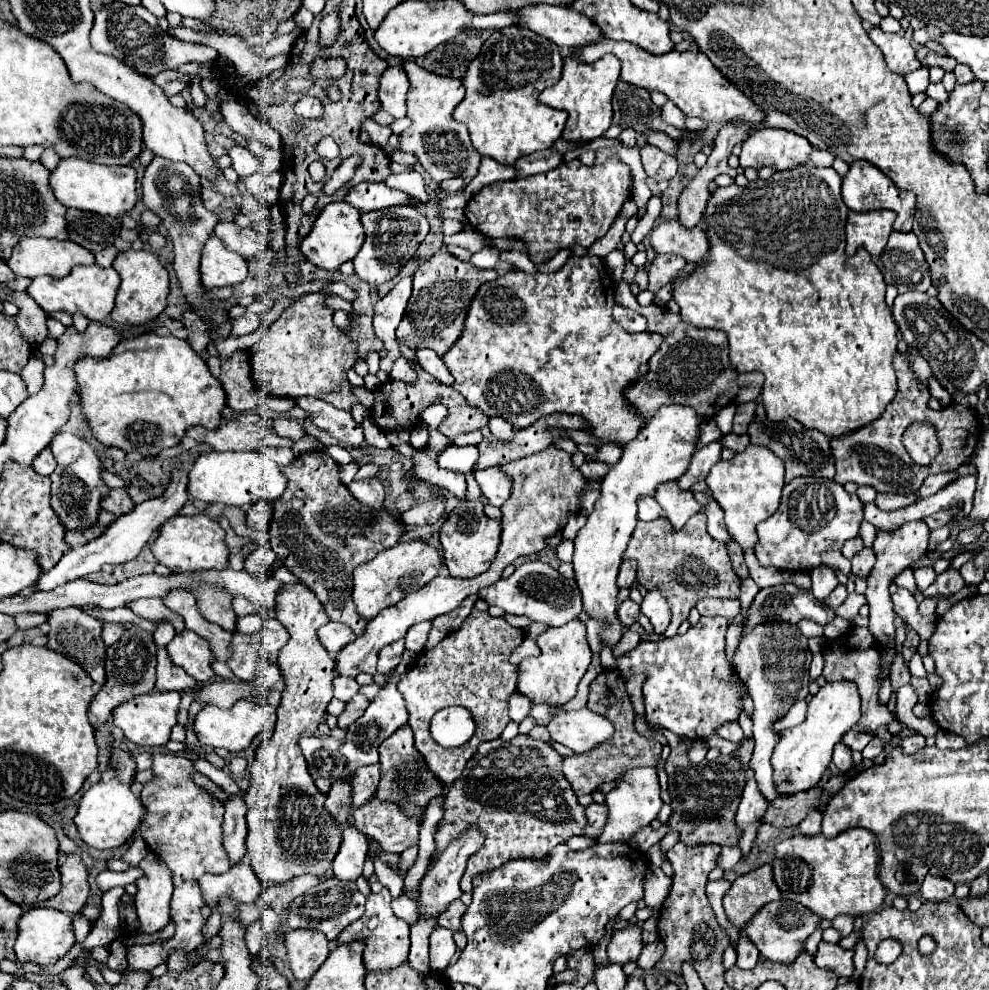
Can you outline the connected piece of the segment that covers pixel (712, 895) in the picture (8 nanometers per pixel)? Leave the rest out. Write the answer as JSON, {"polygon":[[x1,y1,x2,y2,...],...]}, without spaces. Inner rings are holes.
{"polygon":[[721,878,721,880,717,880,717,882,709,882,709,884,707,884,707,898,709,898,709,902,711,902,711,908,713,908,715,916,717,916,717,922,719,922,721,928,729,934,731,946,735,948,735,946,737,946,737,928,731,924,731,920,727,918,727,914,725,914,725,910,723,910,723,896,727,894,729,888,731,888,731,882,727,882,725,878]]}

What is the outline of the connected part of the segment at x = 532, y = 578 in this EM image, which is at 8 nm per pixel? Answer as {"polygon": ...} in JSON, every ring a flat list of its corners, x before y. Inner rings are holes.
{"polygon":[[525,562,515,568,509,578,497,580,493,586,479,590,479,598,483,598,489,606,497,606,507,614,527,616,533,622,541,622,547,626,563,626,569,620,577,618,581,612,581,594,575,580,563,578,555,568,543,562]]}

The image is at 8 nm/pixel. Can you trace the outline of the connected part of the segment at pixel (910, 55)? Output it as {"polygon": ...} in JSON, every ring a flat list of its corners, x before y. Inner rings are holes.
{"polygon":[[871,28,869,38,875,42,875,46,881,48,891,72,907,74,921,66,919,60,915,58,915,50,907,38,903,38,899,34,883,32,881,28]]}

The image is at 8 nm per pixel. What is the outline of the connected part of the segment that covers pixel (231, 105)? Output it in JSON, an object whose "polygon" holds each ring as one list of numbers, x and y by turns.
{"polygon":[[229,100,221,104,221,114,225,122,243,136,253,136,261,140,269,148,281,148,281,136,277,130,273,130,269,124,257,120,247,106,243,106,239,100]]}

